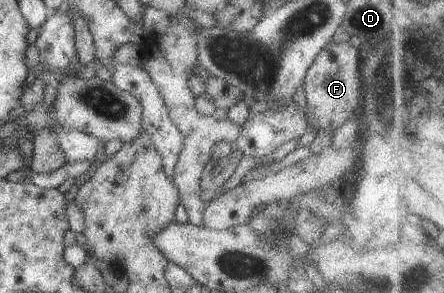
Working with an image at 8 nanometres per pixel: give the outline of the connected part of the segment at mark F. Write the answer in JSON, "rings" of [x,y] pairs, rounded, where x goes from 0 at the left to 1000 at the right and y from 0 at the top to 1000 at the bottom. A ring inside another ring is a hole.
{"rings":[[[743,143],[716,181],[696,232],[682,294],[694,355],[691,399],[698,399],[696,413],[707,423],[714,454],[730,444],[752,451],[797,379],[806,379],[813,352],[811,249],[820,174],[822,167],[797,164],[784,143]]]}

